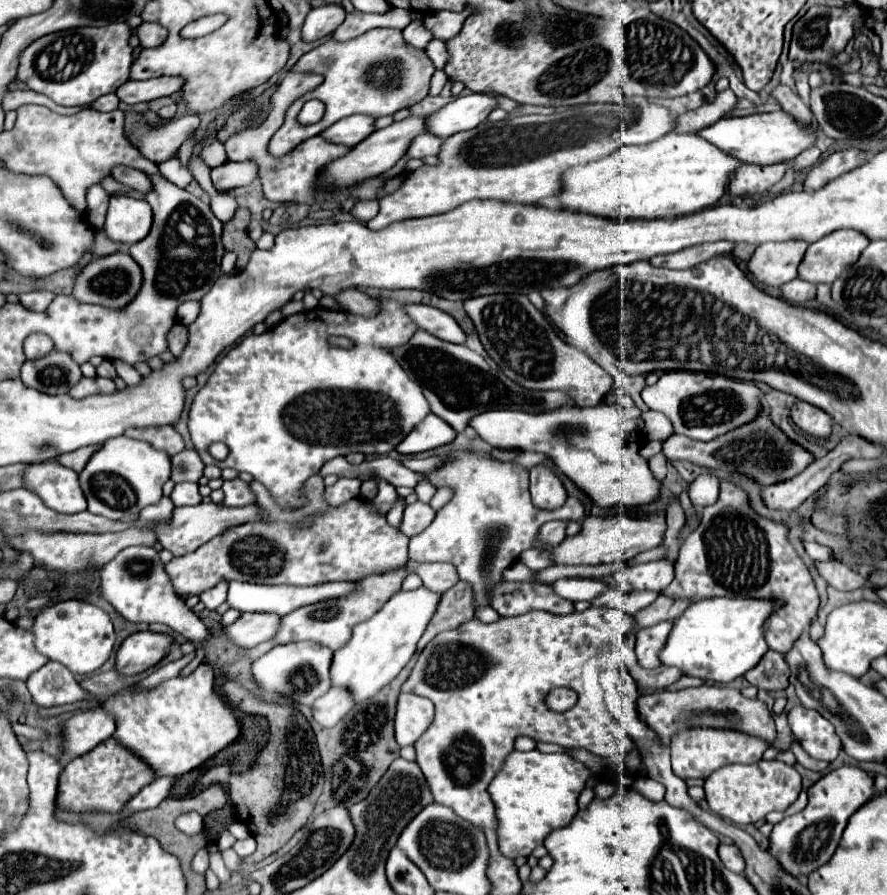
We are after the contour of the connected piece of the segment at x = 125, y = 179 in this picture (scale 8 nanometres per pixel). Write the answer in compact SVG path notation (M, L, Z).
M115 167L115 171L111 171L111 177L131 189L141 191L141 193L151 191L151 181L147 179L147 175L143 171L135 171L131 167Z

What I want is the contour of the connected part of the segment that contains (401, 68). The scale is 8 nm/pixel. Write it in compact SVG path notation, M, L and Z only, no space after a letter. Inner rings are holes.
M371 29L345 43L329 39L327 43L319 45L317 49L305 53L295 63L293 69L321 73L325 77L325 81L315 91L305 93L289 107L285 123L275 133L275 139L271 139L271 143L269 143L269 151L273 157L283 157L293 147L297 147L299 143L303 143L309 137L319 135L321 131L325 131L327 127L331 127L333 123L337 123L343 117L349 117L355 113L383 117L383 115L393 115L399 109L413 107L427 95L435 65L425 55L423 49L415 49L415 47L407 45L403 41L403 35L399 29ZM309 99L321 99L327 109L319 123L301 125L297 121L297 115L299 115L303 103Z

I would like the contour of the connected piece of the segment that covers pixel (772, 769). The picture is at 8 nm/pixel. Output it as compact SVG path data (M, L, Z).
M765 761L751 765L727 765L705 779L705 799L713 813L735 825L749 825L765 819L771 811L785 811L801 791L801 775L781 761Z

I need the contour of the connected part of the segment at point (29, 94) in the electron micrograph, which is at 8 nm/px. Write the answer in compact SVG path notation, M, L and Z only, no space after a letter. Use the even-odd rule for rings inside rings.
M15 89L15 91L11 91L11 93L5 95L5 99L3 99L3 109L5 109L5 111L11 111L11 109L21 107L23 103L39 103L39 105L49 107L51 111L53 111L53 107L55 107L55 103L53 103L51 99L47 99L45 95L33 93L33 91L29 91L29 89Z

